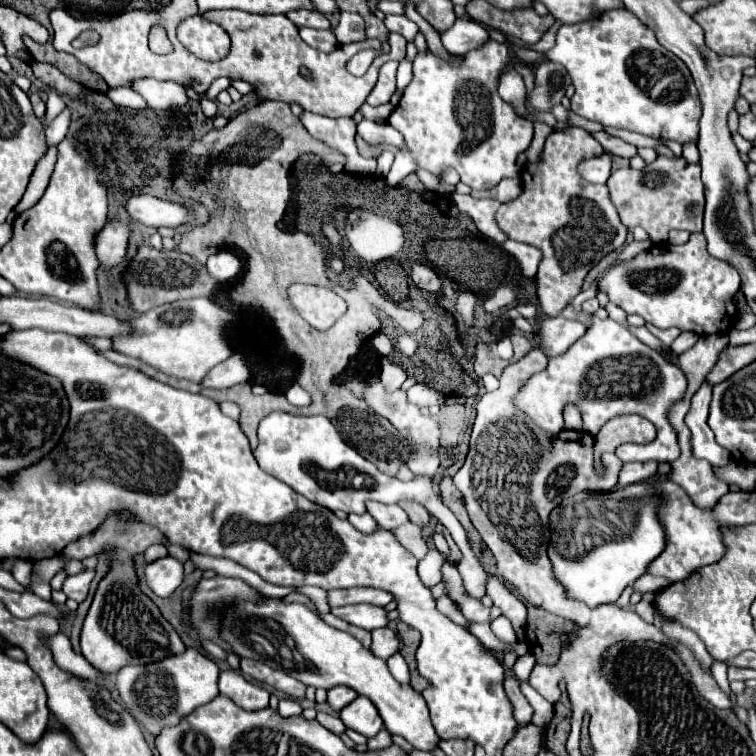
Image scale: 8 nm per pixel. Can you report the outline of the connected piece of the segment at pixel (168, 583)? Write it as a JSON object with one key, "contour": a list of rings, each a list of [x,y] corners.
{"contour":[[[167,555],[147,565],[145,577],[147,577],[147,585],[153,589],[155,595],[169,597],[183,581],[183,563]]]}

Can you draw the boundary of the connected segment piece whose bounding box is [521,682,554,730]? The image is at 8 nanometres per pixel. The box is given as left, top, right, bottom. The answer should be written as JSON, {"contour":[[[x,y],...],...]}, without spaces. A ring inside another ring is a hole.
{"contour":[[[528,682],[521,683],[521,691],[533,707],[531,721],[543,721],[543,730],[554,715],[554,706],[535,691]]]}

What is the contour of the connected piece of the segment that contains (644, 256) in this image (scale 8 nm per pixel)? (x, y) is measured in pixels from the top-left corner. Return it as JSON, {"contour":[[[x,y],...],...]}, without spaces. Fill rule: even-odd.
{"contour":[[[693,233],[687,243],[683,245],[655,245],[649,251],[639,253],[633,261],[621,263],[615,267],[609,267],[599,277],[599,289],[609,295],[609,301],[617,303],[627,313],[641,315],[647,323],[669,329],[677,327],[681,331],[693,331],[697,335],[713,335],[713,333],[727,333],[739,317],[737,305],[733,303],[733,295],[739,291],[739,273],[729,263],[723,263],[719,259],[711,259],[707,255],[707,241],[703,239],[703,233]]]}

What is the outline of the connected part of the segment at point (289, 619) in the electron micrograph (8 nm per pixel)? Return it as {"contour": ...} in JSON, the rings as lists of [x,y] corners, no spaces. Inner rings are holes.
{"contour":[[[259,597],[253,601],[237,601],[233,609],[241,613],[255,613],[257,617],[269,617],[283,625],[283,629],[293,637],[297,651],[301,653],[301,667],[291,669],[289,675],[299,679],[305,685],[321,687],[325,691],[333,689],[335,685],[345,685],[355,689],[359,695],[365,695],[377,707],[385,727],[393,735],[405,737],[415,749],[433,751],[439,745],[439,735],[435,733],[425,699],[421,693],[413,691],[411,685],[403,685],[393,679],[385,661],[375,657],[369,649],[365,649],[353,635],[329,627],[319,615],[315,615],[303,603],[285,603],[283,599]],[[307,677],[321,677],[321,679],[307,679]]]}

